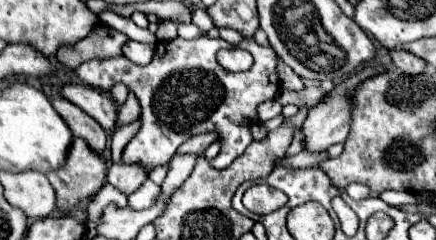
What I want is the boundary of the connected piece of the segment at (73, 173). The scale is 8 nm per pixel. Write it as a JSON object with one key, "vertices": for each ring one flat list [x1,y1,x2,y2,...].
{"vertices":[[74,138,66,164,58,172,48,172,46,178,56,190,58,210,72,210,80,200,98,192,104,186,104,158,94,154,86,140]]}

